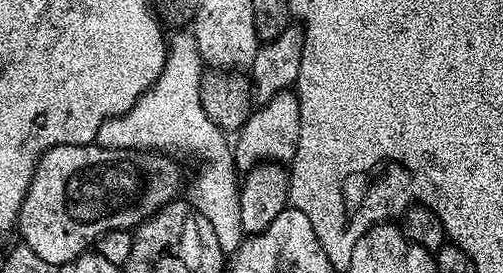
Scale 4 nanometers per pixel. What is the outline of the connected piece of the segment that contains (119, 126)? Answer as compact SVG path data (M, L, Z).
M175 31L170 34L167 62L161 71L161 75L151 84L129 111L125 111L120 117L111 117L99 128L98 144L107 149L137 149L140 151L162 151L168 155L174 154L174 149L184 149L187 153L196 153L203 157L203 177L199 177L191 185L190 204L194 205L209 224L213 226L213 232L217 235L217 243L221 243L224 254L230 255L239 250L239 244L245 240L245 234L241 227L241 203L239 202L239 186L237 182L237 170L233 158L233 149L226 141L224 130L216 127L205 115L201 103L201 87L205 76L205 66L201 55L197 51L195 35L190 31Z

